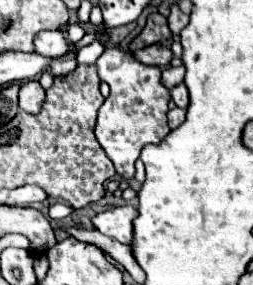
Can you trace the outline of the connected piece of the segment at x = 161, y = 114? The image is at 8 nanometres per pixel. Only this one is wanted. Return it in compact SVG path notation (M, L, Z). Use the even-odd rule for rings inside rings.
M106 48L96 62L100 80L110 84L110 96L102 104L96 122L96 140L114 162L116 172L130 180L134 178L134 162L146 144L160 144L168 134L168 102L170 92L160 82L160 68L146 66L134 58L132 52L120 48Z

